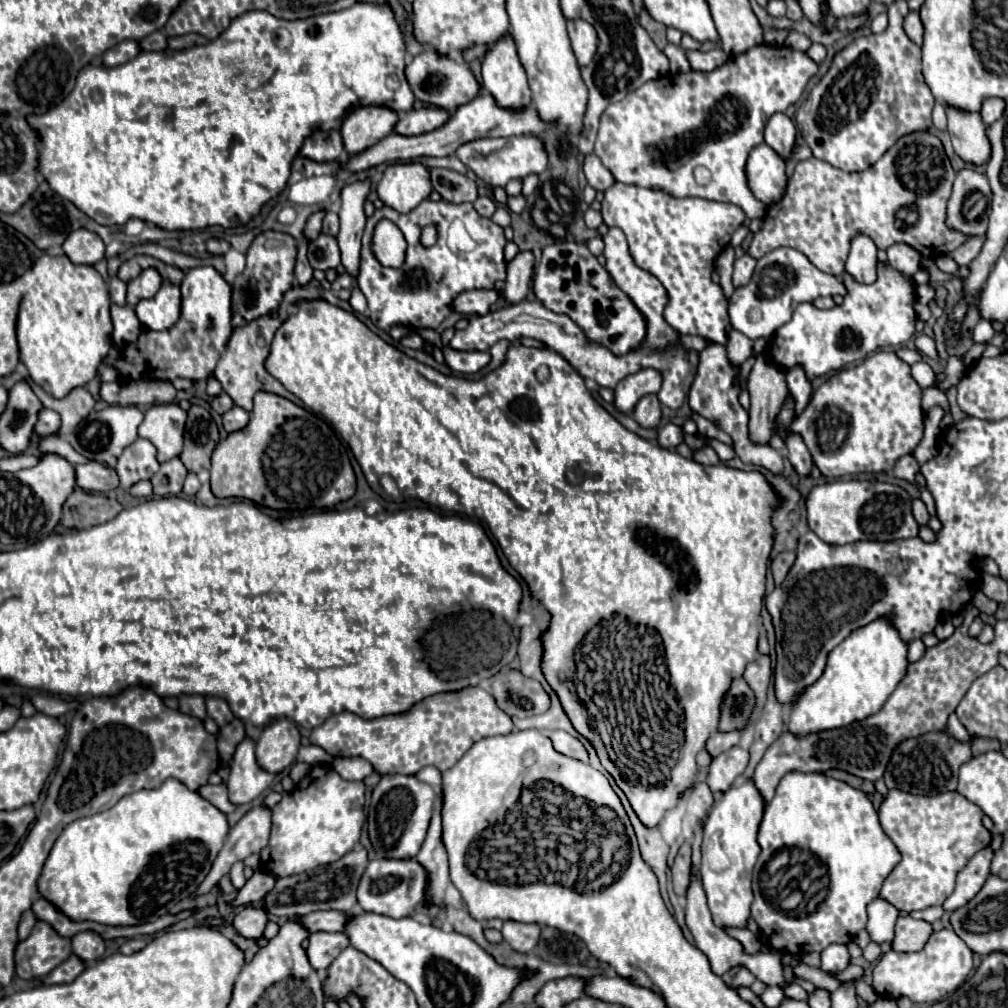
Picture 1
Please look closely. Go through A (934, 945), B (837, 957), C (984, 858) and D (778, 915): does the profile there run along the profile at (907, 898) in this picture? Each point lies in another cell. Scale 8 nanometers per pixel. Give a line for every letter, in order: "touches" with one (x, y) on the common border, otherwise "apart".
A: apart
B: apart
C: touches (960, 871)
D: touches (895, 847)

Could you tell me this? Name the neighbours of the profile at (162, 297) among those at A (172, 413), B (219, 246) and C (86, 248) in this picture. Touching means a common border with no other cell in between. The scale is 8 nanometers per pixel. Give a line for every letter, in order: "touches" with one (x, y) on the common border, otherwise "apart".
A: apart
B: apart
C: apart

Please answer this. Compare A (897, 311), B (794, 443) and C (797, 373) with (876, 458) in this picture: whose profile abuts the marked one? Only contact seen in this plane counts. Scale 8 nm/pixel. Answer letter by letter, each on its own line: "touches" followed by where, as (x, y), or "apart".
A: touches (864, 358)
B: touches (805, 445)
C: touches (806, 405)

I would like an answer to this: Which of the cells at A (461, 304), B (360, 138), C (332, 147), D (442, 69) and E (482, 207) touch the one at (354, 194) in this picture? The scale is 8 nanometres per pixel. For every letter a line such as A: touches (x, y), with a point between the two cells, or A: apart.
A: apart
B: apart
C: apart
D: apart
E: apart

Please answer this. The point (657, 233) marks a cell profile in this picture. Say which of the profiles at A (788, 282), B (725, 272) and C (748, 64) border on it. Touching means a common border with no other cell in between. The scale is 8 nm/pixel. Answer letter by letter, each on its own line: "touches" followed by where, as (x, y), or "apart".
A: touches (728, 311)
B: touches (718, 255)
C: touches (685, 197)

